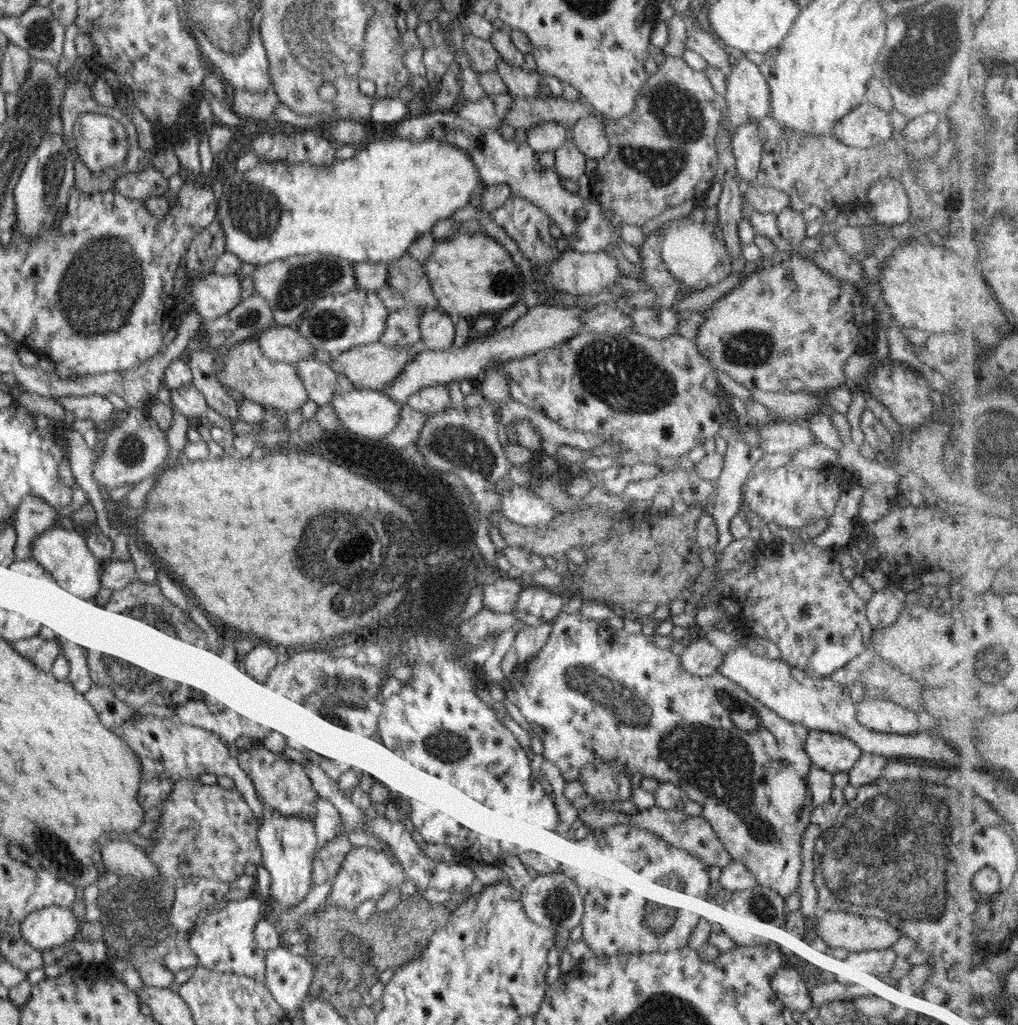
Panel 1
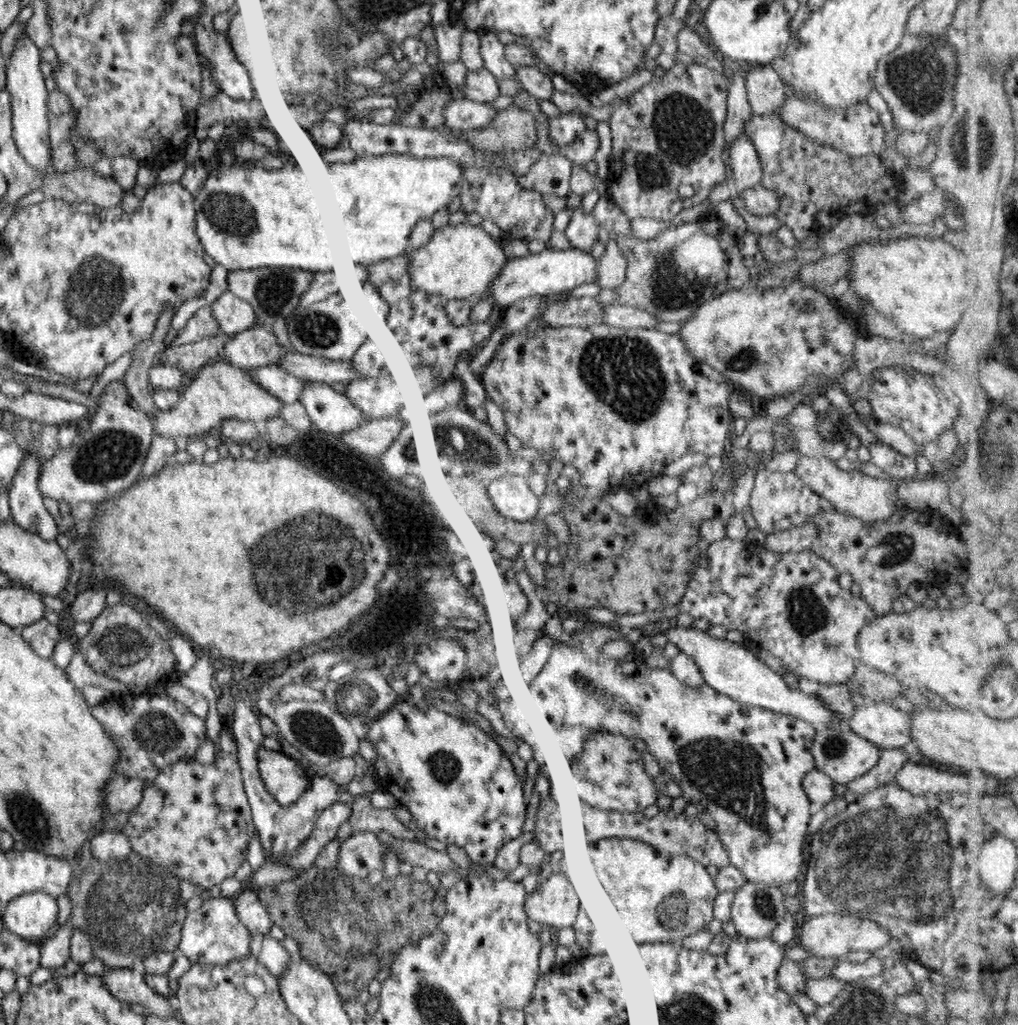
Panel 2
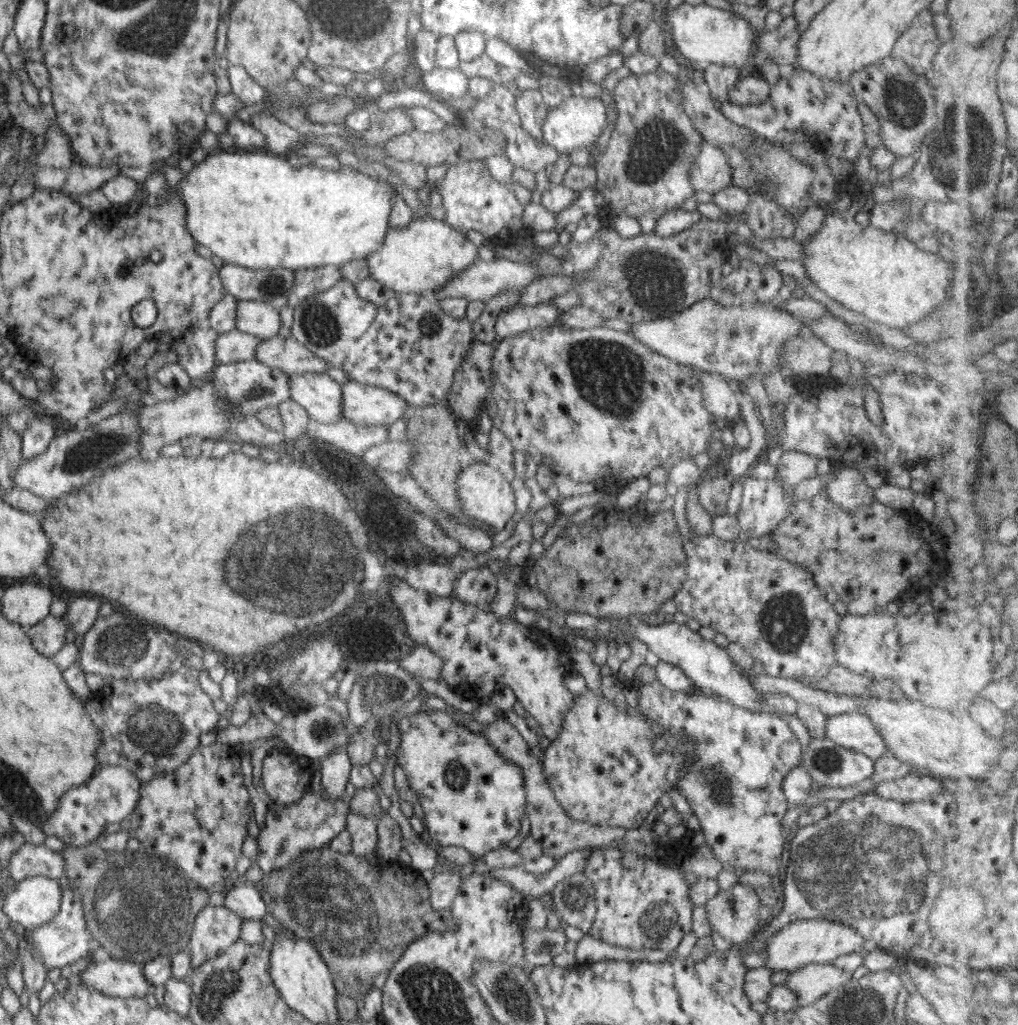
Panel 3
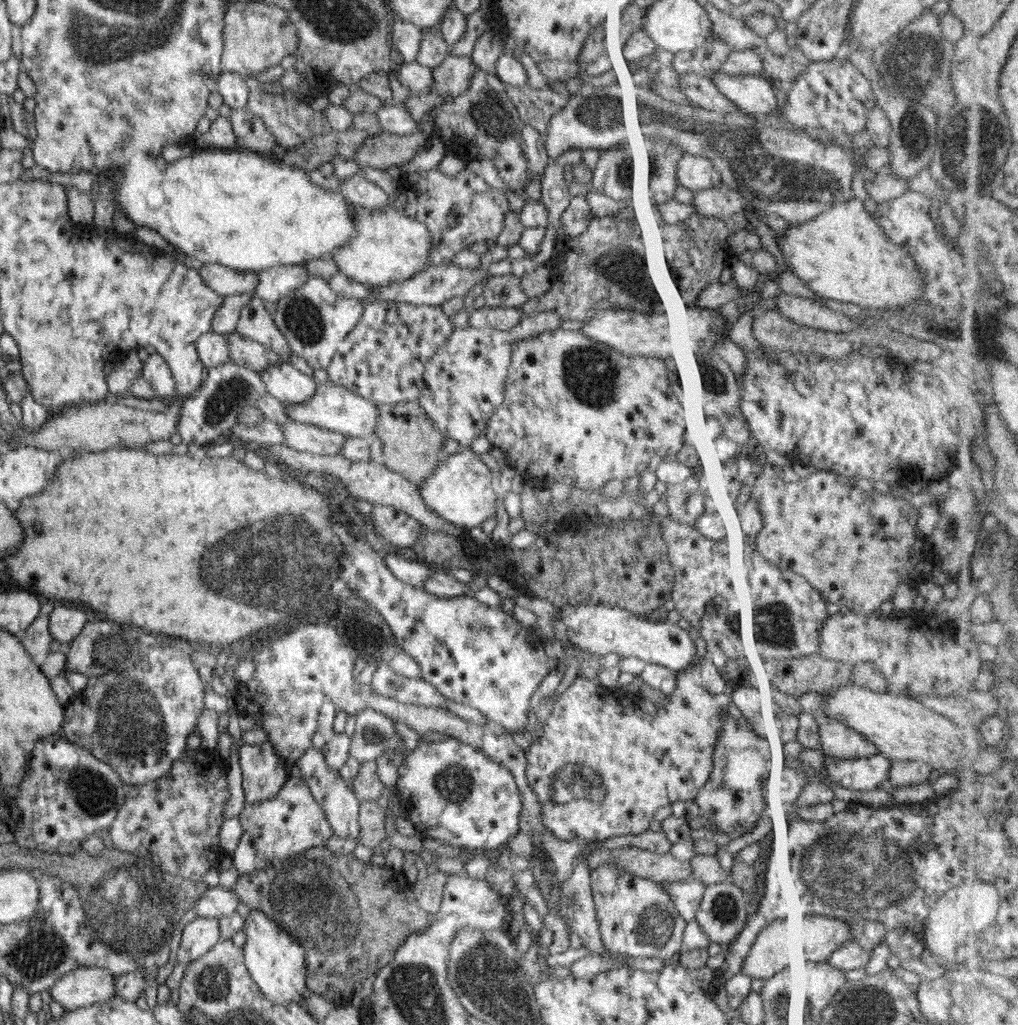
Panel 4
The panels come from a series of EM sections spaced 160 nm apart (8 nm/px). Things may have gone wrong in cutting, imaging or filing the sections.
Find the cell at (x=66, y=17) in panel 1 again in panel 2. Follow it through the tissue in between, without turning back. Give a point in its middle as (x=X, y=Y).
(x=38, y=29)

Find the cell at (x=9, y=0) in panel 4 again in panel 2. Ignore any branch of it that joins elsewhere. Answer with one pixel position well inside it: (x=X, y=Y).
(x=24, y=81)

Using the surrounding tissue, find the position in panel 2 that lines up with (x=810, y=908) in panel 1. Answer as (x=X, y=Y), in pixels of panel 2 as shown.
(x=820, y=908)

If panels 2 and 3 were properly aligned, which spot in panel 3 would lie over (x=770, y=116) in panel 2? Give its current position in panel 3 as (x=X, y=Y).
(x=755, y=122)

